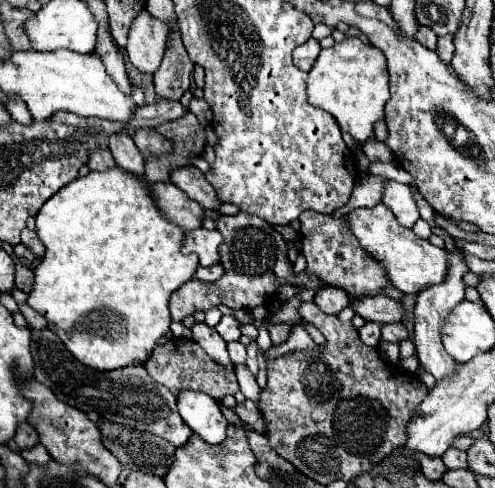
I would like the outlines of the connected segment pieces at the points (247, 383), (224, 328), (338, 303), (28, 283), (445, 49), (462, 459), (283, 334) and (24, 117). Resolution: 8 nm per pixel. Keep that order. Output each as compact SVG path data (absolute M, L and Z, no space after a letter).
M245 364L235 366L235 372L237 372L237 378L239 378L239 388L241 388L241 392L245 394L245 398L257 402L261 388L259 388L259 384L255 382L255 376L247 370Z
M223 316L223 318L221 318L221 322L215 326L215 330L221 334L221 338L223 338L225 342L239 340L239 336L241 336L239 322L237 322L233 316Z
M323 286L321 290L317 290L317 298L313 300L325 314L339 314L343 308L347 308L351 304L349 296L335 286Z
M21 264L15 265L15 285L17 289L28 293L31 290L33 278L33 270Z
M439 38L437 54L439 54L441 62L449 64L451 62L451 56L453 56L453 38Z
M449 448L443 456L443 462L449 470L455 470L455 468L467 468L467 454L457 450L457 448Z
M275 324L275 326L267 326L267 330L269 330L269 334L271 334L271 342L273 342L273 346L283 344L283 342L287 340L291 328L293 328L291 324Z
M13 100L13 102L9 102L9 106L7 106L7 110L11 112L11 118L15 120L15 122L19 122L19 124L25 124L25 126L31 126L35 120L33 120L33 116L29 114L29 110L27 110L27 106L25 106L25 102L23 100Z

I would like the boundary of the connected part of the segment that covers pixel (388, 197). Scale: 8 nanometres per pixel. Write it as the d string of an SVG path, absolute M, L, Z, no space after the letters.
M387 180L383 204L397 216L397 220L401 224L405 224L405 228L413 228L413 224L419 220L419 206L413 198L411 186L407 186L407 184Z

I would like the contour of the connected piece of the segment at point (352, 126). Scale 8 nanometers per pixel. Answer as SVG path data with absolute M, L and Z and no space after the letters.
M347 36L343 42L321 50L307 80L307 94L313 106L333 114L341 130L349 132L355 140L373 138L373 126L385 118L383 106L389 100L387 62L381 50L361 42L357 36Z

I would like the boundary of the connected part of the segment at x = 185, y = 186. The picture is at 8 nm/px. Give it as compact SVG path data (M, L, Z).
M185 166L183 170L177 170L171 174L171 182L179 186L189 198L197 200L201 206L209 210L217 210L221 206L221 200L213 186L205 180L205 174L197 170L195 166Z

